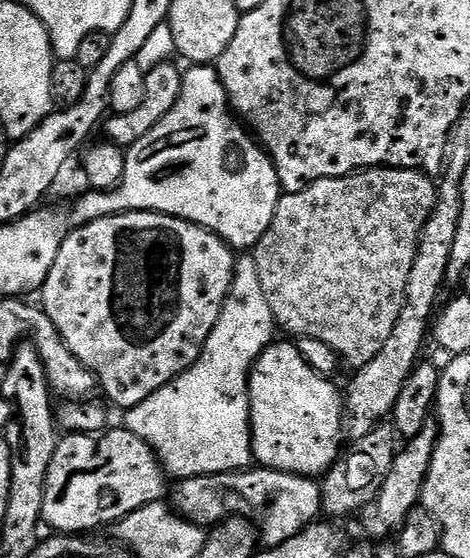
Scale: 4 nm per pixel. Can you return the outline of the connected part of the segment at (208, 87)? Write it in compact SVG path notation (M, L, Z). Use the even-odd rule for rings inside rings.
M196 64L184 74L184 87L178 104L132 146L127 147L126 168L115 190L87 192L72 206L73 227L84 226L111 214L127 214L130 210L152 210L198 224L223 238L233 251L254 248L274 220L274 208L282 193L272 159L258 145L255 137L234 117L228 104L228 93L215 65Z

